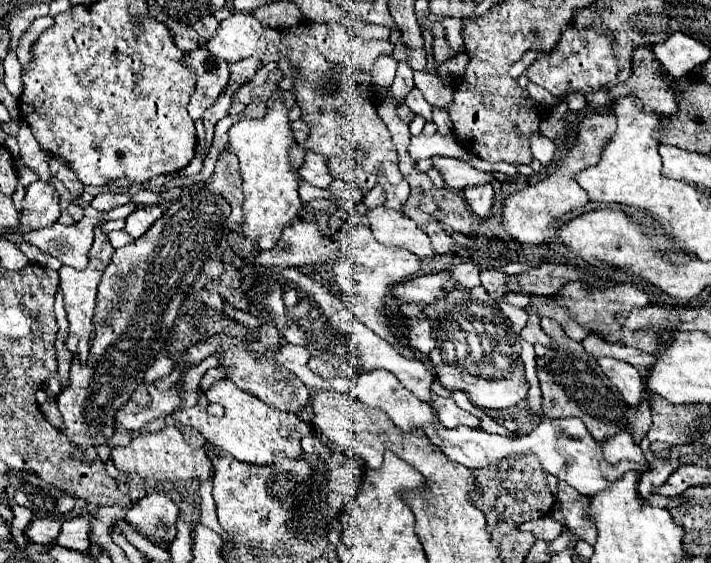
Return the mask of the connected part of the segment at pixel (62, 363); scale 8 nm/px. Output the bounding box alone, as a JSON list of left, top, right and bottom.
[55,319,73,391]

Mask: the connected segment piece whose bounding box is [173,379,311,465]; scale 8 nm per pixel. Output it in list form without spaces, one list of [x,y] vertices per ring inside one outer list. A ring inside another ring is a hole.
[[[219,379],[215,385],[211,385],[211,389],[205,395],[209,401],[215,401],[225,407],[223,417],[213,417],[203,407],[197,405],[187,411],[175,411],[173,419],[185,427],[193,427],[209,443],[213,443],[219,449],[229,451],[233,457],[249,465],[273,465],[275,455],[285,455],[289,459],[299,459],[303,455],[299,441],[301,437],[309,435],[311,429],[295,413],[287,413],[287,411],[265,405],[251,393],[241,391],[229,379]]]

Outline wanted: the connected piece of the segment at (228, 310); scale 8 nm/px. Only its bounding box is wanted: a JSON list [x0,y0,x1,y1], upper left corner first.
[224,301,263,328]

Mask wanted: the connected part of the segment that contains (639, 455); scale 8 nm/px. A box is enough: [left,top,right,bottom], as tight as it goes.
[603,429,650,472]

